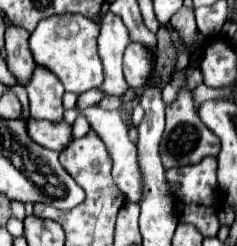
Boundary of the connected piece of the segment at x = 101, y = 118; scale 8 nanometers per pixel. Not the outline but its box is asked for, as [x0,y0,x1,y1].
[79,106,143,204]

